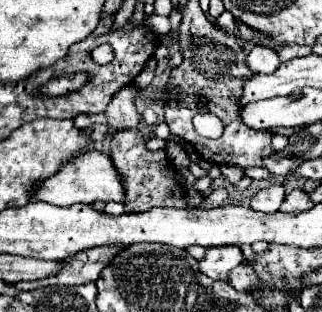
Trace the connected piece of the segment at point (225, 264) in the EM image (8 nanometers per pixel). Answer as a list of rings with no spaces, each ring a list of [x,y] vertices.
[[[211,247],[199,261],[199,269],[211,279],[227,281],[229,271],[241,263],[243,263],[243,253],[239,247]]]

